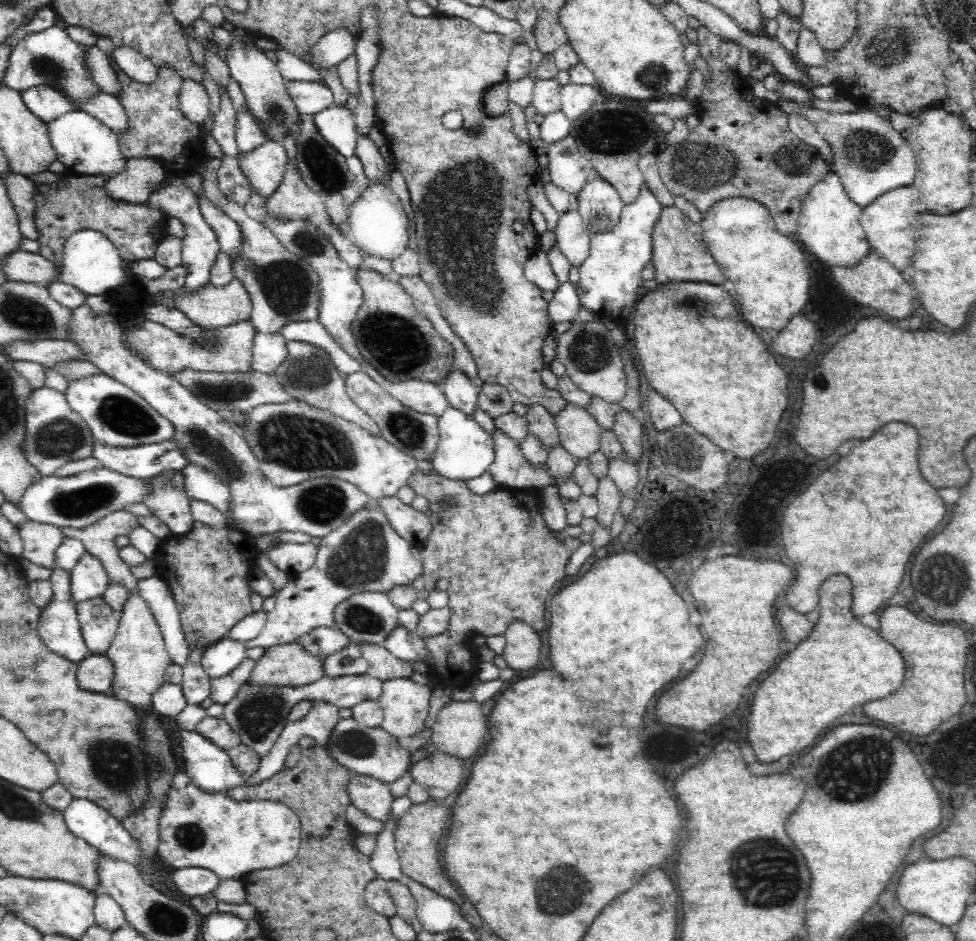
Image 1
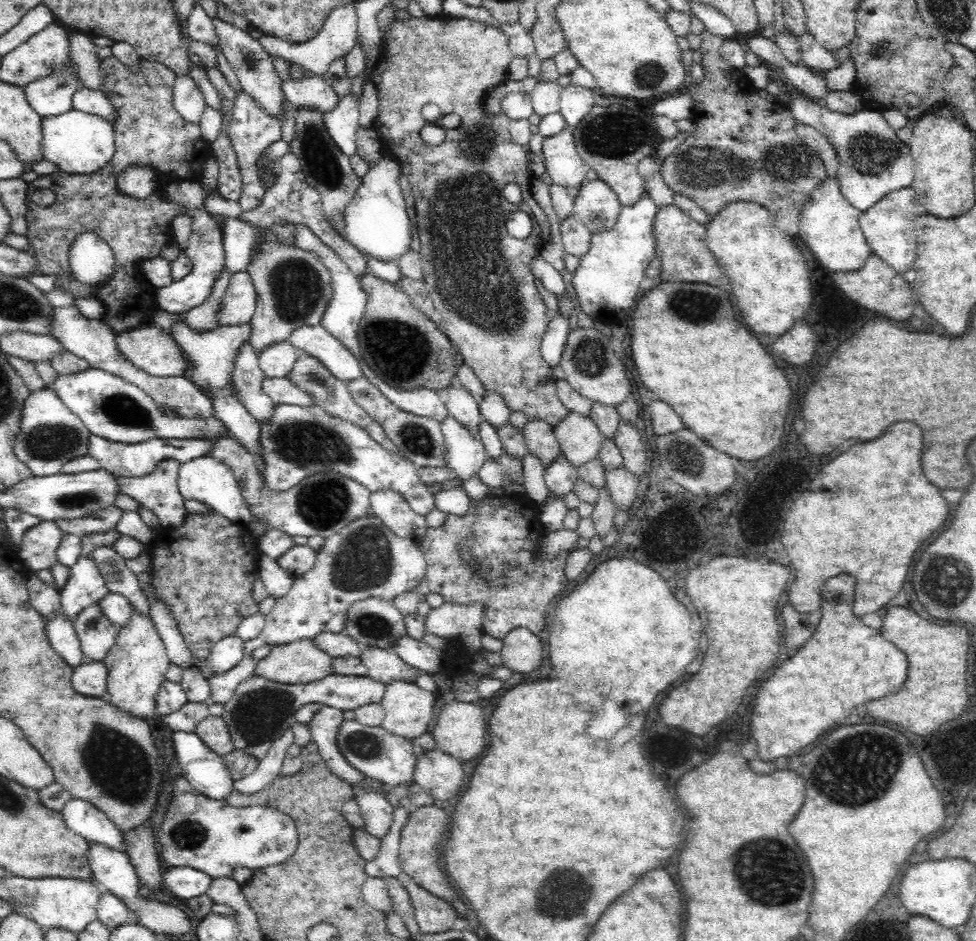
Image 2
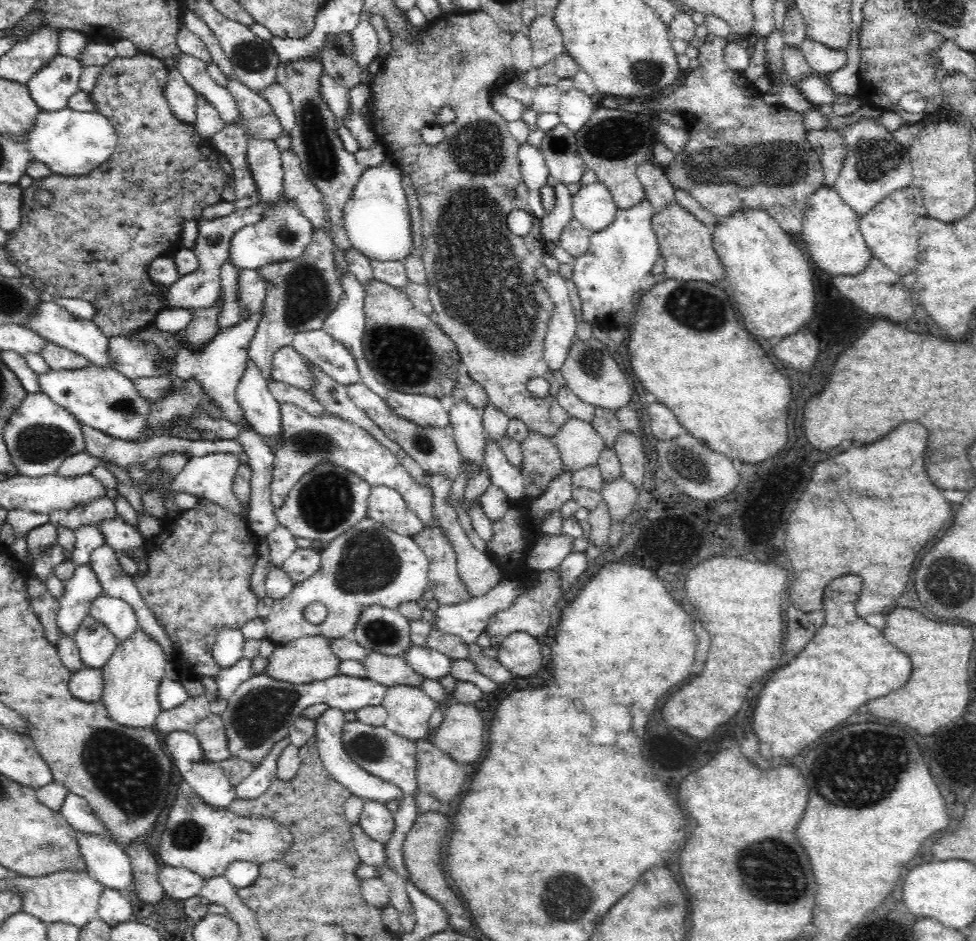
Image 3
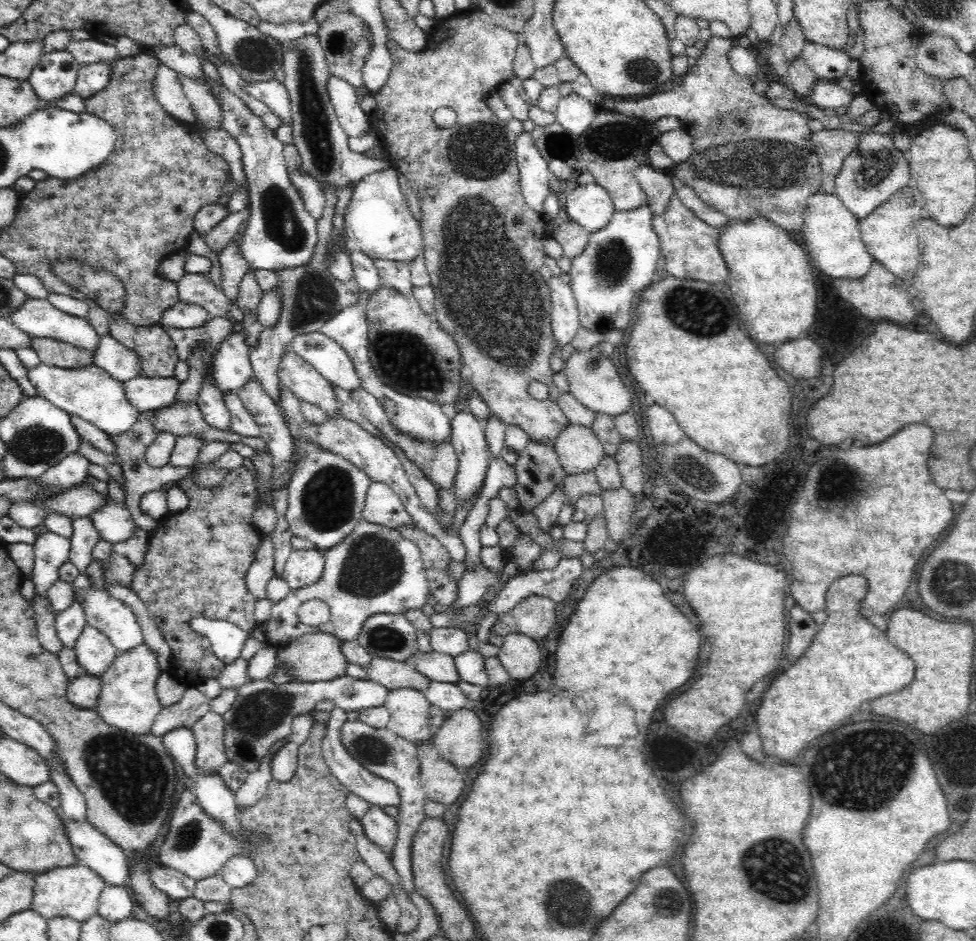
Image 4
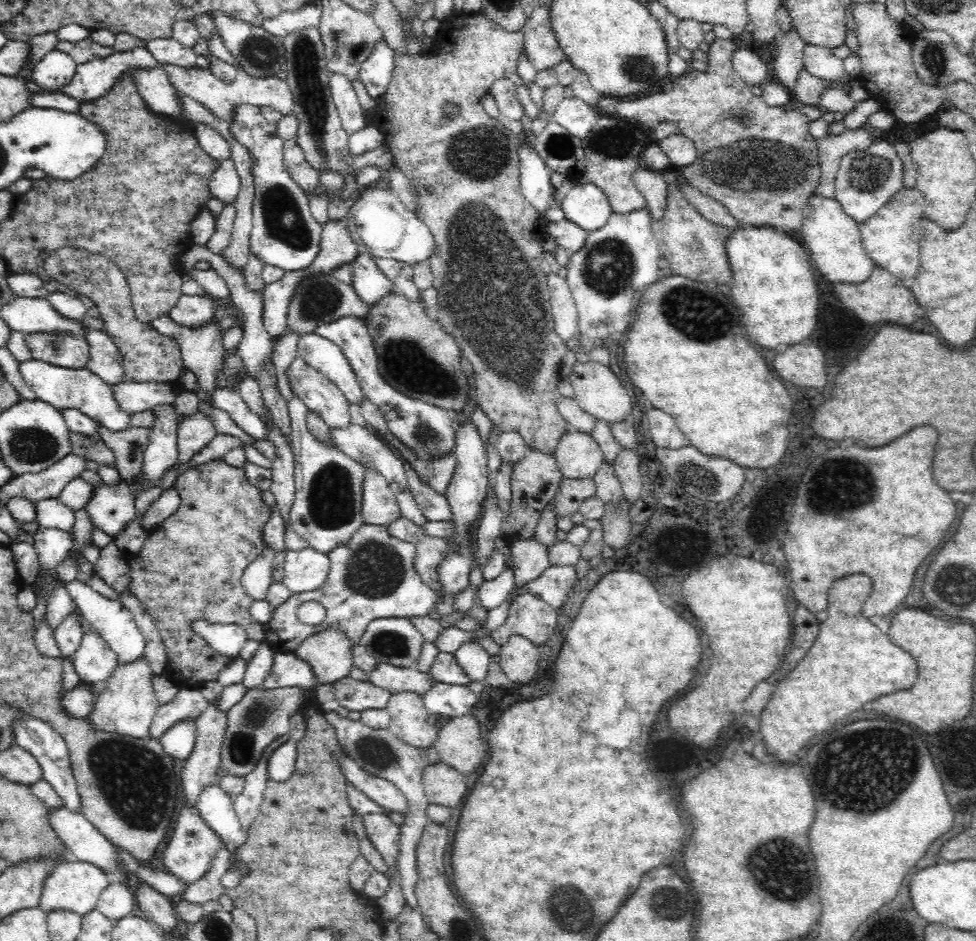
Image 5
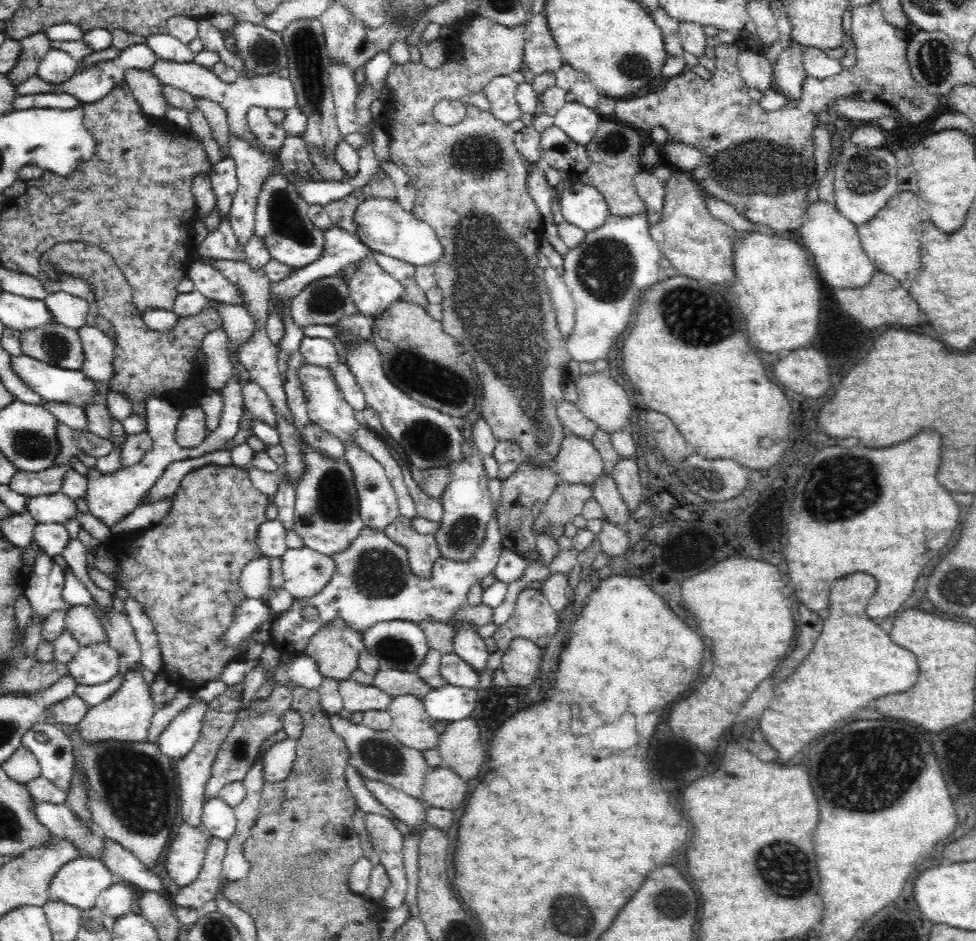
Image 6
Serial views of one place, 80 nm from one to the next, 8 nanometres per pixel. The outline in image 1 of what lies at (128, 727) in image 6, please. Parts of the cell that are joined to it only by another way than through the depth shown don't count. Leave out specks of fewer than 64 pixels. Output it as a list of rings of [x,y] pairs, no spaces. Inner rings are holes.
[[[137,584],[132,590],[128,590],[128,598],[122,604],[118,618],[116,635],[107,650],[107,658],[111,660],[115,670],[110,694],[119,700],[125,700],[135,710],[148,708],[152,693],[164,683],[166,668],[171,663],[171,658],[164,635],[154,619],[149,604],[142,598]]]

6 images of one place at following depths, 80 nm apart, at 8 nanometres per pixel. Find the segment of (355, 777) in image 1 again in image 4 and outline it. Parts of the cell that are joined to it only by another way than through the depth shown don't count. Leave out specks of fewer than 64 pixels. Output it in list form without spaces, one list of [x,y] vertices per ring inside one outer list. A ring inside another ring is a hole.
[[[370,805],[369,810],[359,821],[366,836],[390,857],[396,842],[396,818],[387,815],[382,807]]]

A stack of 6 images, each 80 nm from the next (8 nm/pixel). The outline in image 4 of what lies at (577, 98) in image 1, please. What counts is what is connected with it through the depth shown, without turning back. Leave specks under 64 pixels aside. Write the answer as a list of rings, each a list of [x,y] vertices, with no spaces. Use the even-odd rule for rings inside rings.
[[[572,90],[560,99],[555,117],[566,130],[580,135],[592,122],[592,118],[596,116],[599,107],[599,103],[592,103],[586,97],[580,96]]]

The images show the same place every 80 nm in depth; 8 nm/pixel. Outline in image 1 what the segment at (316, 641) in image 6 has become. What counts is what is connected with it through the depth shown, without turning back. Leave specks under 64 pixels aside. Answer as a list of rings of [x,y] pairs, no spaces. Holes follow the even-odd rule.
[[[298,643],[265,648],[247,680],[254,687],[298,688],[322,678],[322,659],[302,649]]]

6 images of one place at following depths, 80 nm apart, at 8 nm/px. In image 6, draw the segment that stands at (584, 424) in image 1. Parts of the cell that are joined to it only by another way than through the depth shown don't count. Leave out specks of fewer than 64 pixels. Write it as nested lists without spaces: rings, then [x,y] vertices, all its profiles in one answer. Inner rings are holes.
[[[567,433],[552,462],[562,481],[592,486],[603,470],[601,454],[590,440]]]

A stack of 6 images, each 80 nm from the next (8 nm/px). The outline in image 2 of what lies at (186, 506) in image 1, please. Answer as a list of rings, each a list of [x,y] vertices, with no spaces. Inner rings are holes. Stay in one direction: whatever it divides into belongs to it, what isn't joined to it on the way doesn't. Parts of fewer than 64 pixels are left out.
[[[172,459],[162,461],[154,472],[140,478],[117,477],[118,485],[124,495],[138,501],[142,507],[150,510],[162,524],[162,527],[179,528],[186,521],[186,500],[178,487],[180,465]]]

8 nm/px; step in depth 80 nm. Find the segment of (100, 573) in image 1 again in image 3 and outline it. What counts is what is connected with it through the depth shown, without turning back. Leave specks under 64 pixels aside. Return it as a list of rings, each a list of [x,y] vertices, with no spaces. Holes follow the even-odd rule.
[[[89,564],[76,565],[73,576],[64,582],[64,594],[59,599],[60,608],[57,614],[57,626],[60,633],[70,635],[72,637],[83,622],[86,614],[88,614],[93,600],[96,600],[100,595],[104,594],[101,582],[96,576],[92,566]]]

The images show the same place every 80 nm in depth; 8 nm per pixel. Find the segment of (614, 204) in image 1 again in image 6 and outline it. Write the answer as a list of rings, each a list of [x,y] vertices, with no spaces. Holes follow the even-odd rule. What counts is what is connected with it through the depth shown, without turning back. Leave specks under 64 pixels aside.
[[[578,182],[564,189],[559,200],[565,221],[592,232],[610,216],[604,195],[593,185]]]

